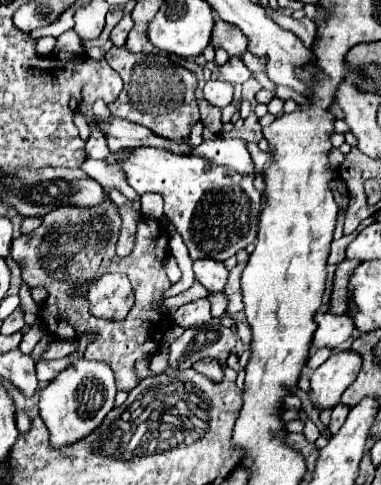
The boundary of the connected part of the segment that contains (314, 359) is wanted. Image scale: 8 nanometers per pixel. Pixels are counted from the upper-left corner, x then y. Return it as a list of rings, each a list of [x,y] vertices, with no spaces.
[[[320,348],[316,350],[312,355],[310,355],[306,366],[312,370],[315,370],[322,363],[324,363],[332,354],[332,349],[330,348]]]

